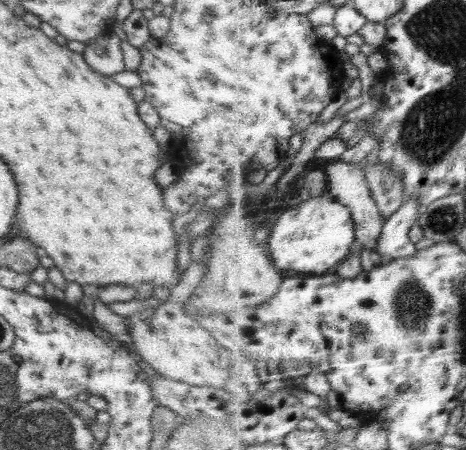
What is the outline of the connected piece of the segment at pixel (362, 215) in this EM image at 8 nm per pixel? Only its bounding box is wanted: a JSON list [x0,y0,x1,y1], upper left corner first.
[325,159,388,257]

